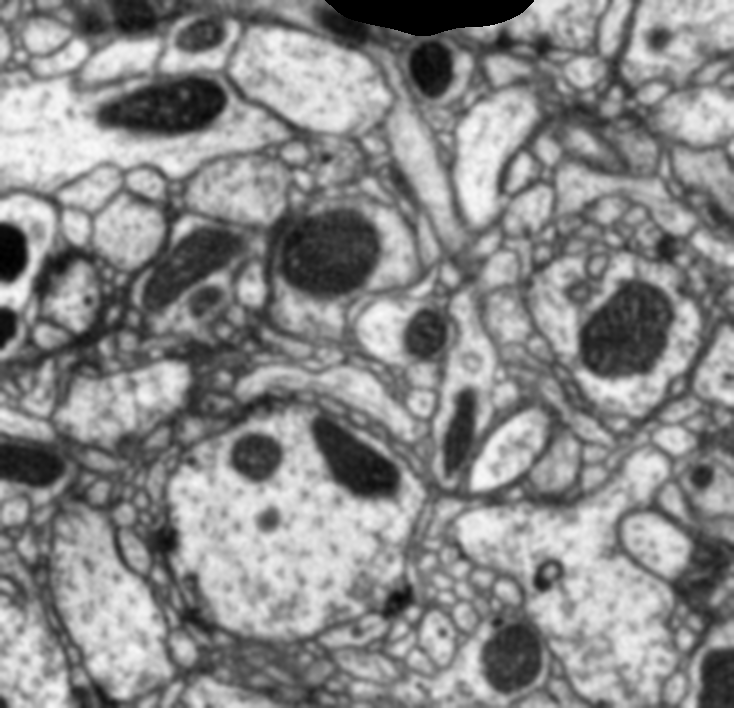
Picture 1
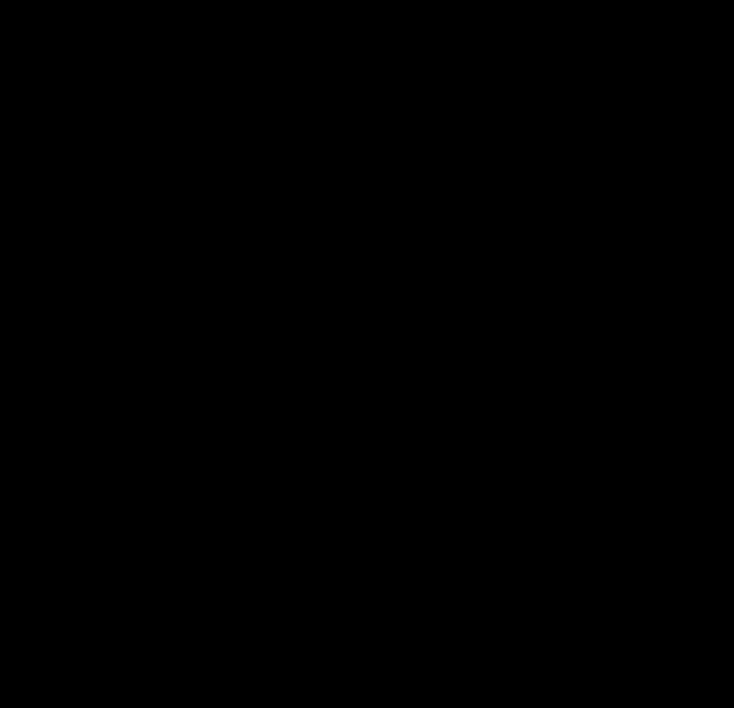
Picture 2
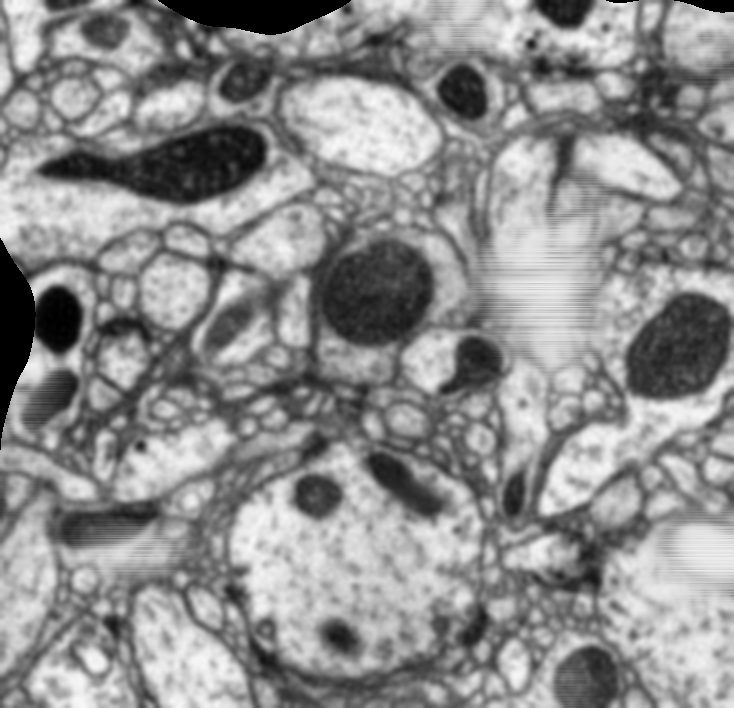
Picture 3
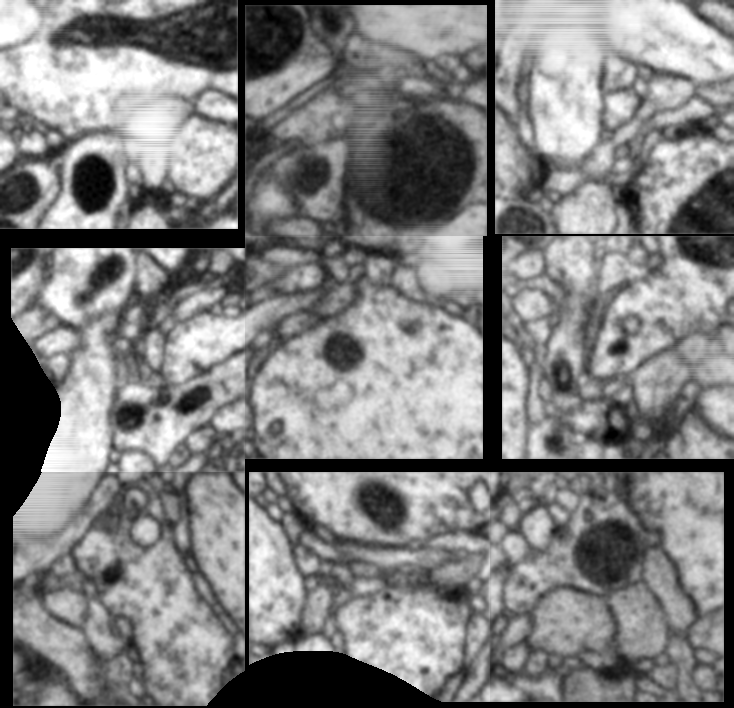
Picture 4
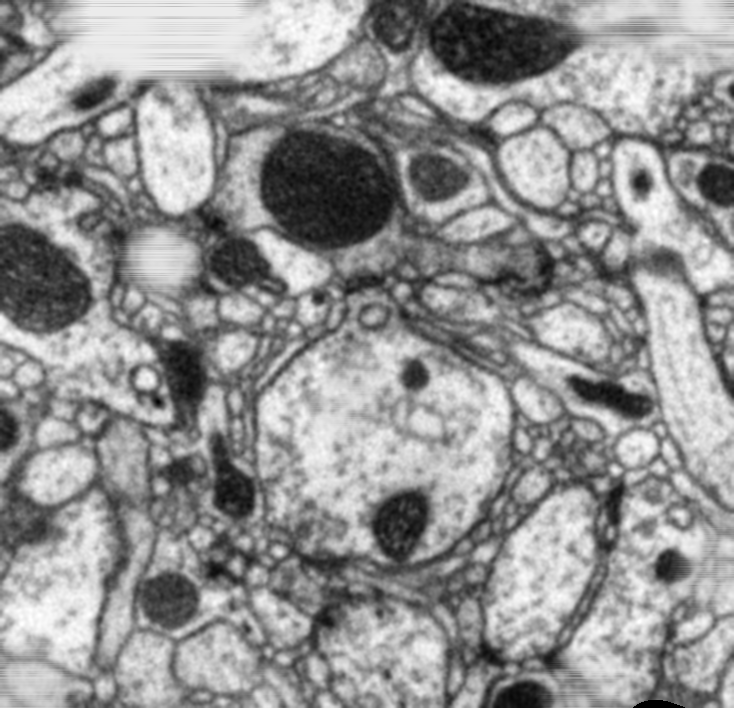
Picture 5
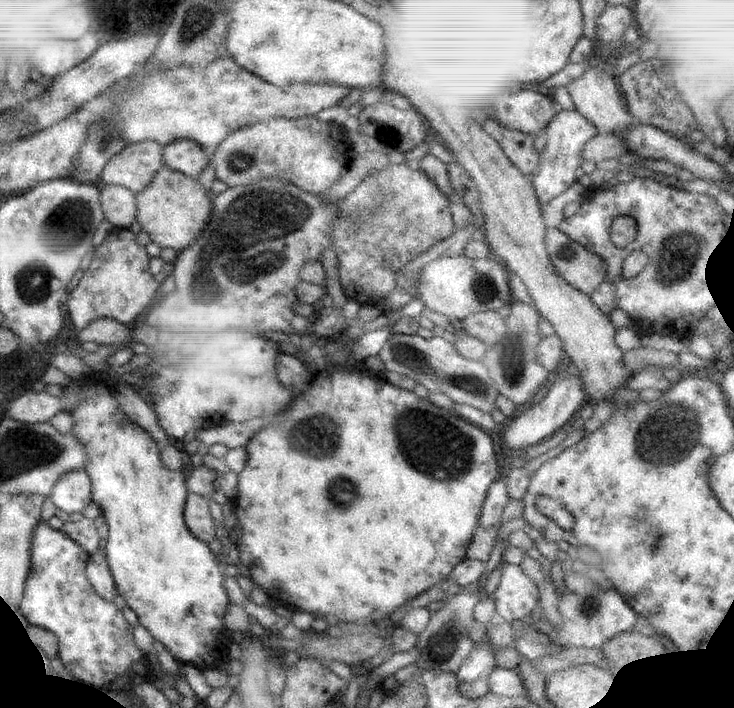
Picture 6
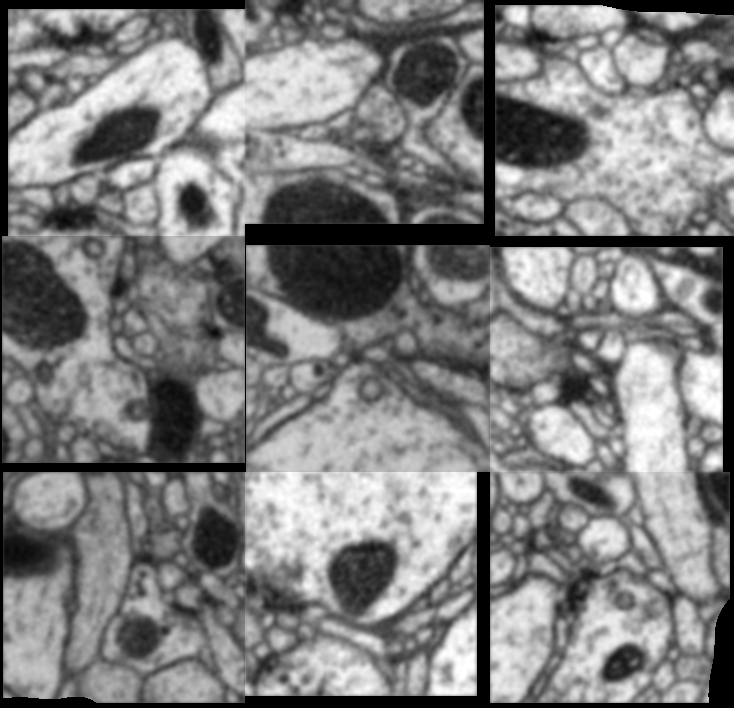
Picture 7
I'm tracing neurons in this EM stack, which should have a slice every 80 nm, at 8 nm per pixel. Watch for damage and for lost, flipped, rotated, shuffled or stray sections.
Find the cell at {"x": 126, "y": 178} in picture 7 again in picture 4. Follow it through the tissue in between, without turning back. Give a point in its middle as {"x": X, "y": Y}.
{"x": 618, "y": 74}

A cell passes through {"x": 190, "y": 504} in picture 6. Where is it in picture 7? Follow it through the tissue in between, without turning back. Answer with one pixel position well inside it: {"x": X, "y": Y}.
{"x": 498, "y": 568}

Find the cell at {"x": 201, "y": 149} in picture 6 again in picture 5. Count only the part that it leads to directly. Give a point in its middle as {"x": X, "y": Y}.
{"x": 512, "y": 119}

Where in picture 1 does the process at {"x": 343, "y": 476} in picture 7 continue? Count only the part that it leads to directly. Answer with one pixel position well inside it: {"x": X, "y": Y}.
{"x": 294, "y": 520}

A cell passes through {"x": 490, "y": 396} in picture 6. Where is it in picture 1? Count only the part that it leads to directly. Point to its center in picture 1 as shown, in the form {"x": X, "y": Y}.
{"x": 358, "y": 390}

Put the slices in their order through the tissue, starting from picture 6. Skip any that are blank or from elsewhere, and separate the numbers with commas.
6, 1, 3, 4, 5, 7

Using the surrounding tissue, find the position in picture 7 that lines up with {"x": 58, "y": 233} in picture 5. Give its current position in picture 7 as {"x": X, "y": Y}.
{"x": 66, "y": 254}

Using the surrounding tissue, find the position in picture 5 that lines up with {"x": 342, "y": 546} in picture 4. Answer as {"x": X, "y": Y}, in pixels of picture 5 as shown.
{"x": 443, "y": 564}

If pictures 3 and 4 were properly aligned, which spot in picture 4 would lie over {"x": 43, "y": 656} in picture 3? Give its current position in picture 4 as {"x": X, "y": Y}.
{"x": 91, "y": 524}

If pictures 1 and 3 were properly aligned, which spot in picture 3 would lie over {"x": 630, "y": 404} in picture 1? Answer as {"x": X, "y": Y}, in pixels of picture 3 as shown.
{"x": 689, "y": 418}

